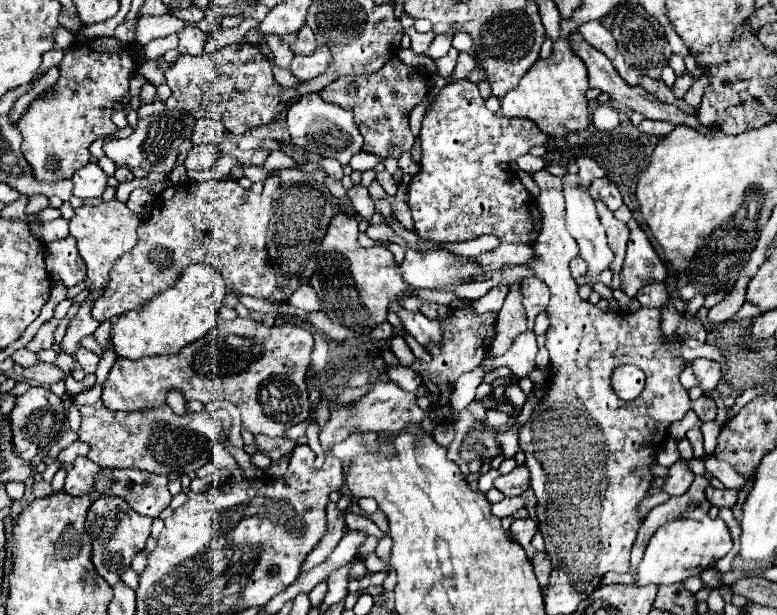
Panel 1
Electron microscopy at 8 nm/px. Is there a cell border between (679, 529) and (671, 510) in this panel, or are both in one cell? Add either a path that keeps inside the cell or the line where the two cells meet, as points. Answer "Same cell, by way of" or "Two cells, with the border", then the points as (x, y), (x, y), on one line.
Two cells, with the border (632, 570), (637, 569), (640, 565), (650, 538), (660, 526), (677, 519), (702, 519), (708, 515)

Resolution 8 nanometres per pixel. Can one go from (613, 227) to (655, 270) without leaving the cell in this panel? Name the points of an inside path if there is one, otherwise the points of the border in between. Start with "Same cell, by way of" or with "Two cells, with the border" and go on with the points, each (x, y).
Two cells, with the border (619, 275), (624, 263), (625, 253), (627, 250), (627, 243), (629, 240), (629, 228), (627, 224)

